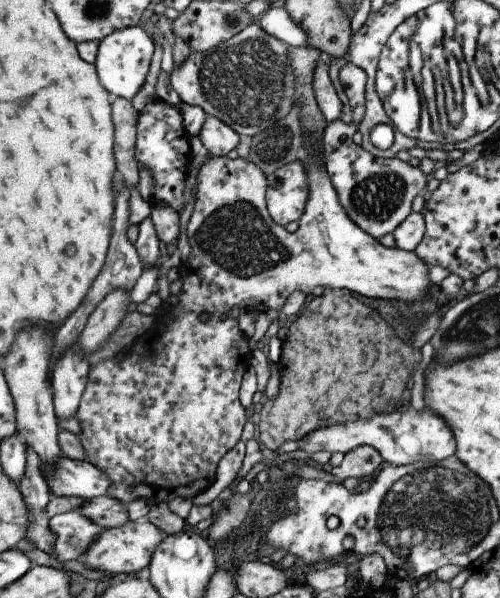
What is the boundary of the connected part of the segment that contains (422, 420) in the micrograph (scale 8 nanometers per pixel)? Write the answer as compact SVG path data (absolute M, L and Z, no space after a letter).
M409 403L396 412L377 414L371 420L355 420L317 428L297 442L302 456L316 451L341 451L346 454L355 448L368 445L377 449L385 462L397 467L418 461L441 462L456 452L456 439L446 421L431 413L429 408L417 412Z

